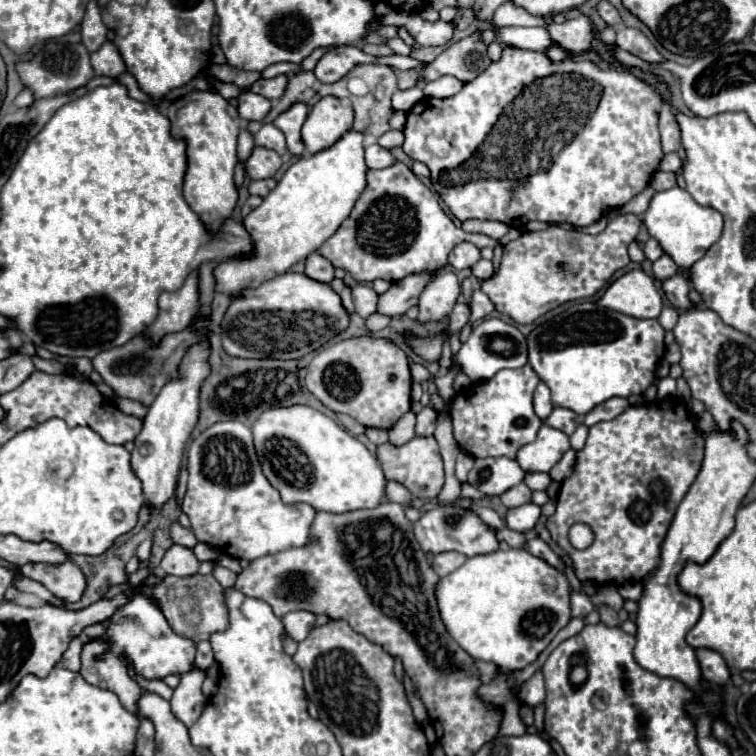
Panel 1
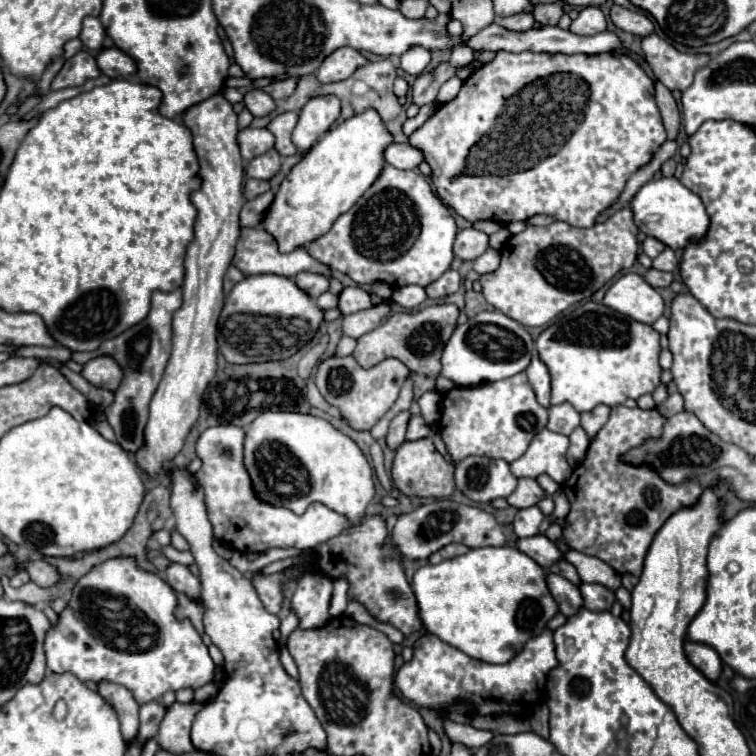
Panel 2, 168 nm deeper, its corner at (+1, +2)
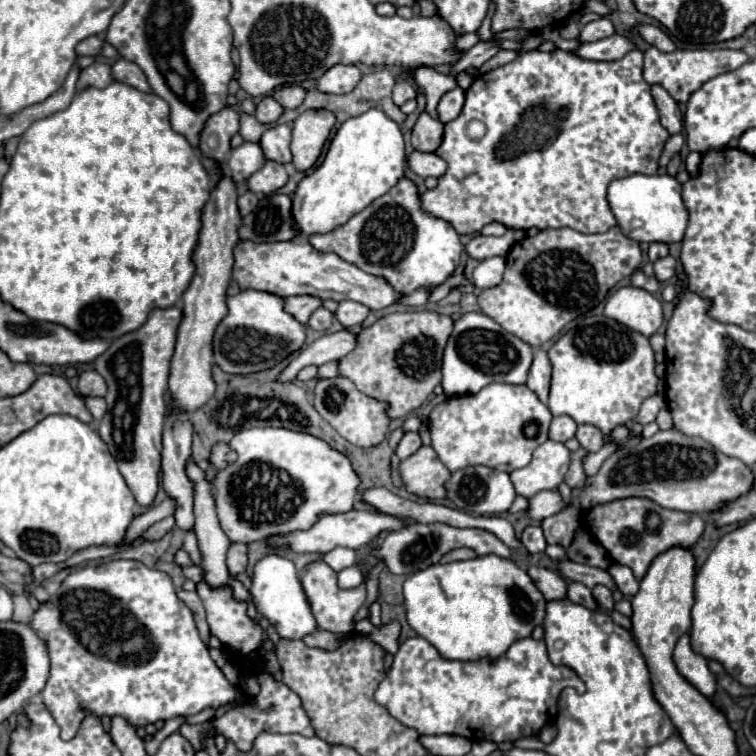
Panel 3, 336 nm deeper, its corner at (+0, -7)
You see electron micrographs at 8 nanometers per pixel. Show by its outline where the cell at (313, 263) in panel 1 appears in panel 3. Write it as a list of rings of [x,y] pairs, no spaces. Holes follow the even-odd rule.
[[[289,296],[285,300],[285,308],[287,312],[291,312],[301,324],[307,324],[309,316],[323,306],[323,300],[319,300],[317,296]]]

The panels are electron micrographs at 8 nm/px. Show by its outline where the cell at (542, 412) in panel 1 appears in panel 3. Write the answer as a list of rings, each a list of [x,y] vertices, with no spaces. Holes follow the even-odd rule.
[[[537,350],[533,358],[533,366],[529,370],[527,386],[537,394],[541,402],[547,402],[549,384],[551,384],[551,362],[547,360],[547,352]]]

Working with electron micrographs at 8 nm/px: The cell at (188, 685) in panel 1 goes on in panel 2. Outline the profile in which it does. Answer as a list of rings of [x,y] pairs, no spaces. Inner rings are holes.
[[[174,703],[166,709],[166,717],[160,723],[158,743],[170,753],[194,753],[196,747],[190,743],[190,725],[200,711],[198,703]]]

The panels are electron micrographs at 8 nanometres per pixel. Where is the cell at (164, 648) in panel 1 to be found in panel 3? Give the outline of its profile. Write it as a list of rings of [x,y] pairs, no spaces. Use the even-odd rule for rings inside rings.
[[[111,560],[111,562],[101,564],[101,566],[87,566],[87,568],[71,572],[65,578],[65,582],[61,584],[61,588],[51,596],[51,600],[41,604],[41,608],[35,612],[31,628],[35,628],[35,632],[39,632],[39,636],[49,646],[51,670],[49,670],[49,678],[47,678],[47,684],[45,684],[41,696],[43,696],[45,706],[53,714],[55,722],[59,724],[63,740],[71,740],[75,736],[85,712],[93,712],[95,716],[103,716],[103,714],[105,716],[117,716],[119,714],[119,716],[127,718],[133,726],[145,726],[149,722],[157,722],[157,720],[169,720],[173,716],[191,716],[191,714],[201,712],[207,706],[219,708],[219,706],[229,704],[237,698],[237,688],[227,682],[223,672],[211,660],[207,646],[203,644],[203,640],[197,634],[197,628],[193,622],[193,612],[177,598],[171,578],[165,572],[159,572],[159,570],[147,568],[145,564],[139,564],[137,560]]]

